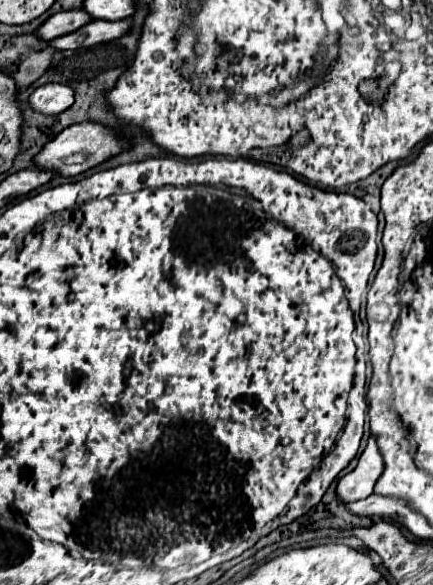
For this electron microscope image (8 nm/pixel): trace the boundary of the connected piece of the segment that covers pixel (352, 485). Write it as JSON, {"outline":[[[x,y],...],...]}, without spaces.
{"outline":[[[371,435],[365,451],[359,457],[357,467],[339,481],[339,485],[337,485],[339,497],[345,503],[369,497],[383,471],[385,471],[385,463],[383,463],[383,457],[379,453],[377,439]]]}

